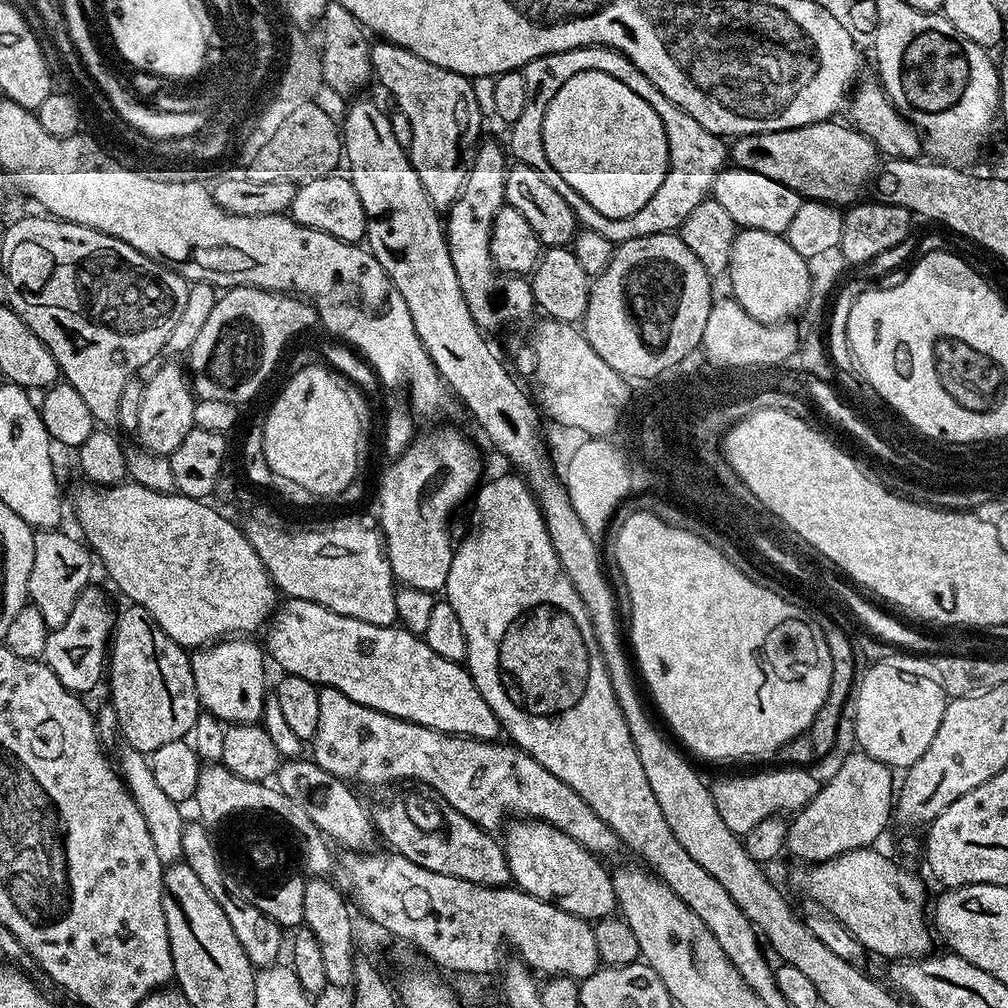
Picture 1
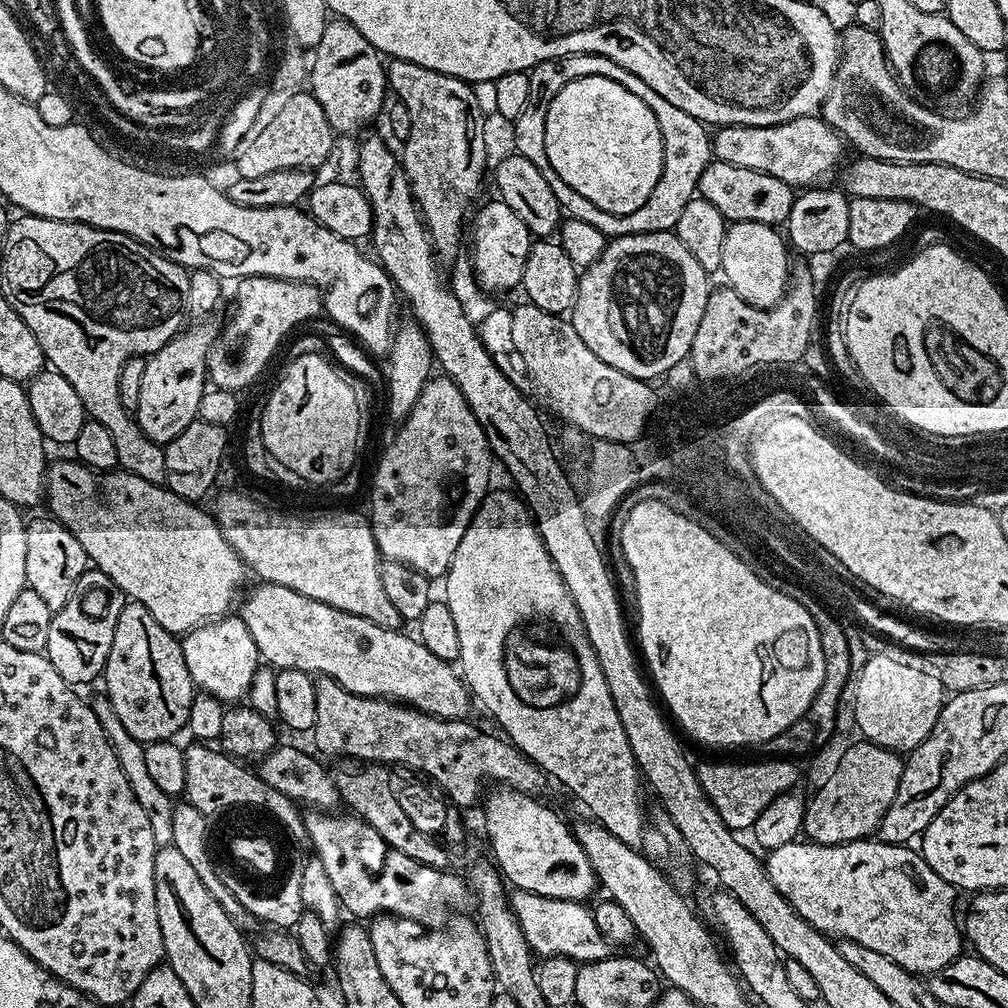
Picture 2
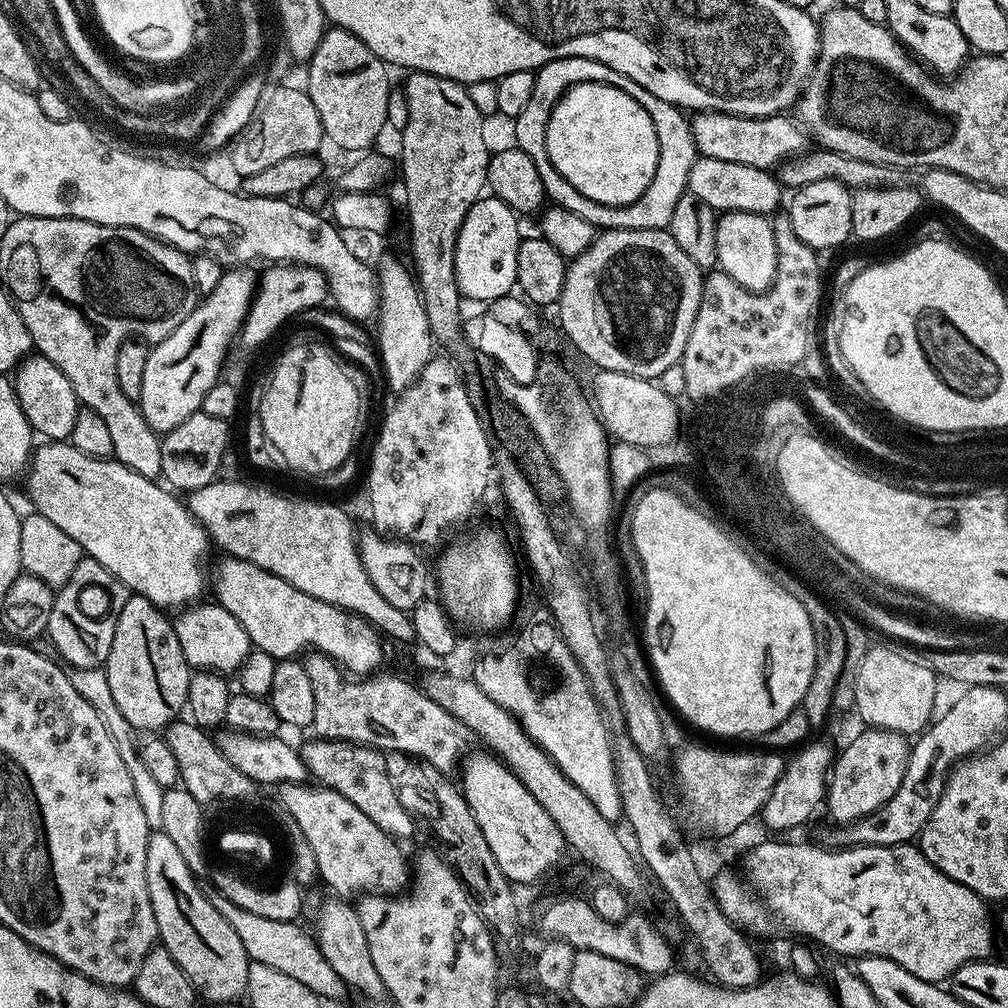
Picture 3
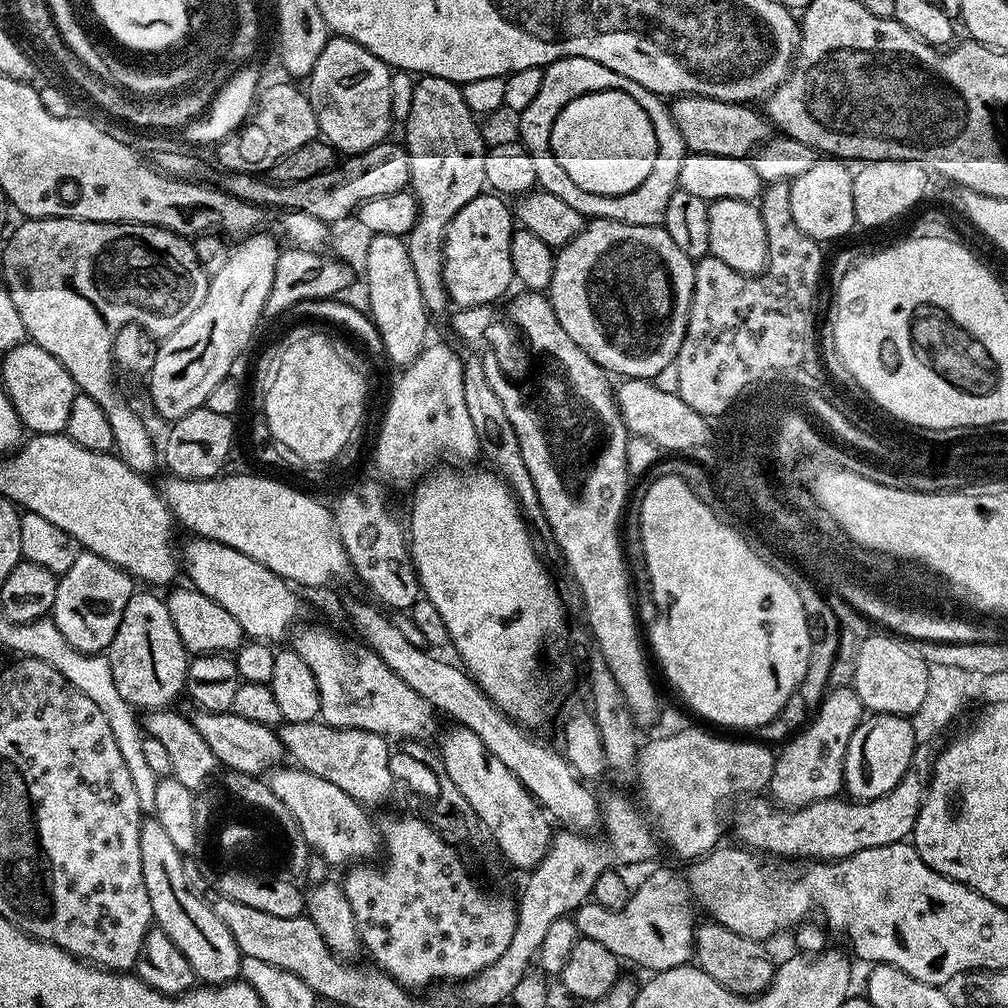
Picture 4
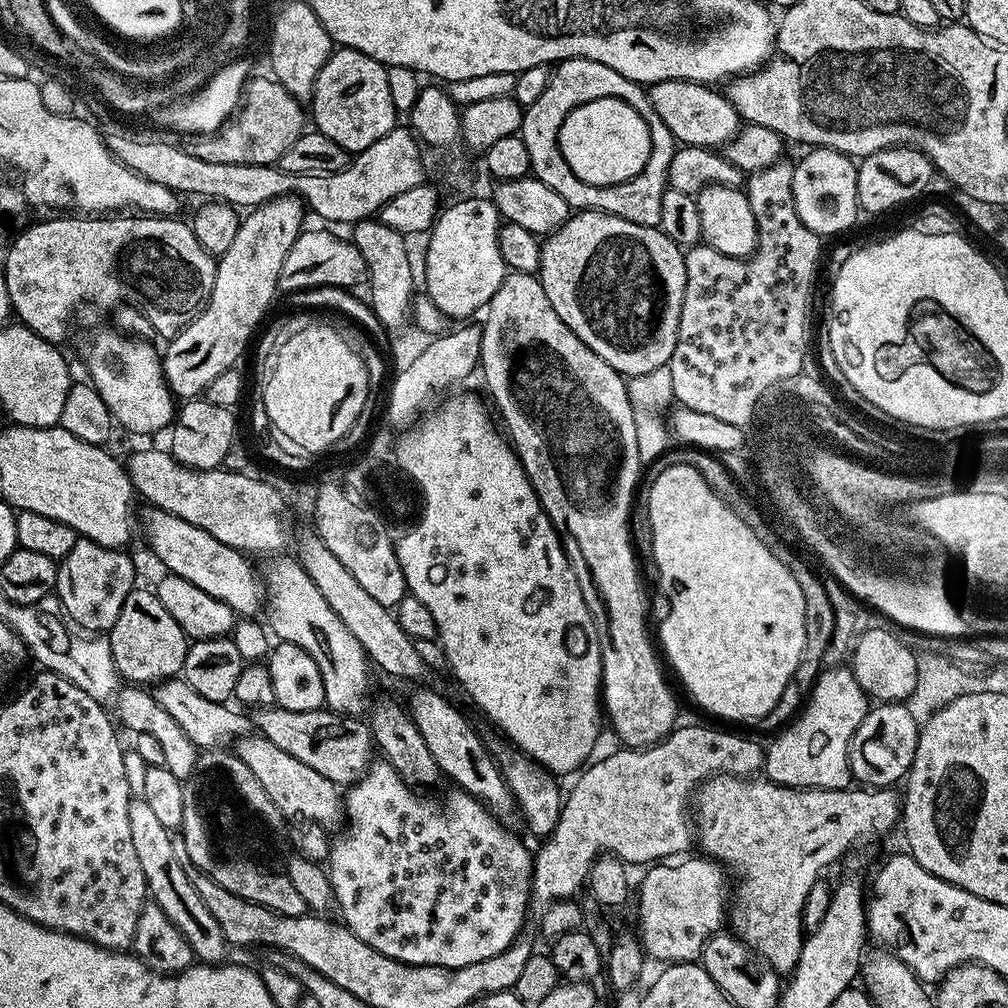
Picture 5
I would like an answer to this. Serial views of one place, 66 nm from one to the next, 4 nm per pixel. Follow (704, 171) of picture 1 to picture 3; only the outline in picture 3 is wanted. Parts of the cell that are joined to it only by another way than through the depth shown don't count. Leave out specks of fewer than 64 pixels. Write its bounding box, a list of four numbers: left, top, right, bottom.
[514,56,698,230]

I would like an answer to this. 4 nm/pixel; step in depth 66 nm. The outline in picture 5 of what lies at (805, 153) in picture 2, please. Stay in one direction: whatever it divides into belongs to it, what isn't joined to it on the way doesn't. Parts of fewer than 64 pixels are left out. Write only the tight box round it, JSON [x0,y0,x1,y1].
[647,80,742,150]

